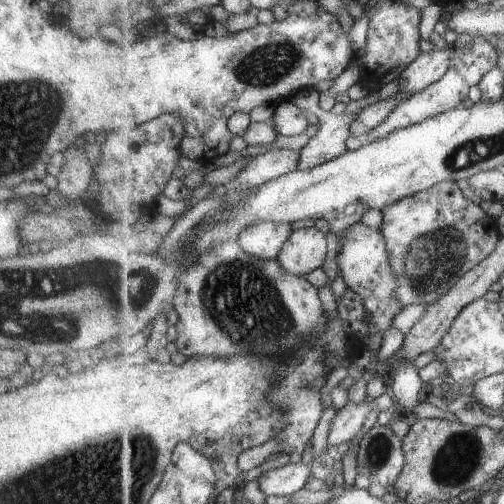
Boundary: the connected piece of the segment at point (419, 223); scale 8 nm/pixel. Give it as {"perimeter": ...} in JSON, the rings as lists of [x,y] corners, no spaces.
{"perimeter":[[[445,181],[413,196],[403,198],[381,211],[381,222],[378,227],[387,240],[387,250],[391,254],[391,268],[398,278],[397,296],[403,308],[412,304],[432,305],[446,295],[475,266],[487,260],[497,248],[499,239],[498,219],[489,216],[482,204],[475,204],[461,193],[455,181]]]}

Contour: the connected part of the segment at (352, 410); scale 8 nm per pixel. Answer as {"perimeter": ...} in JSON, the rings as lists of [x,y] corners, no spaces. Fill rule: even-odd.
{"perimeter":[[[363,402],[359,406],[353,403],[345,405],[330,422],[328,444],[349,443],[351,438],[357,436],[358,430],[365,426],[367,418],[369,418],[369,402]]]}

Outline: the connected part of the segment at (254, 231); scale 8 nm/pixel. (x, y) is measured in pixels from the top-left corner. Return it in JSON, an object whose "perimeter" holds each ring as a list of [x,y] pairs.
{"perimeter":[[[255,222],[241,232],[239,246],[255,258],[277,260],[292,231],[293,226],[287,223]]]}

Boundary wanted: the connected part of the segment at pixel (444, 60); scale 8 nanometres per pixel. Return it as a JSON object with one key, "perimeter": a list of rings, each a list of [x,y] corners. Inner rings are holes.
{"perimeter":[[[449,46],[446,50],[435,48],[429,54],[421,53],[415,62],[397,76],[398,93],[405,92],[412,97],[417,92],[439,82],[447,74],[449,66],[451,66]]]}

